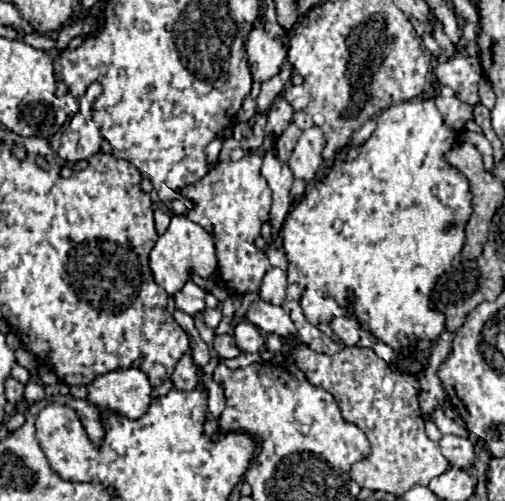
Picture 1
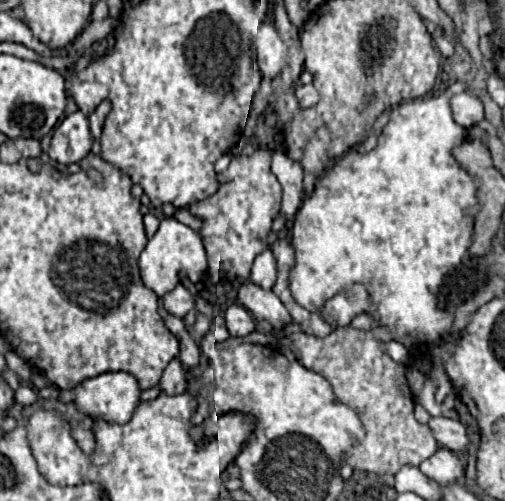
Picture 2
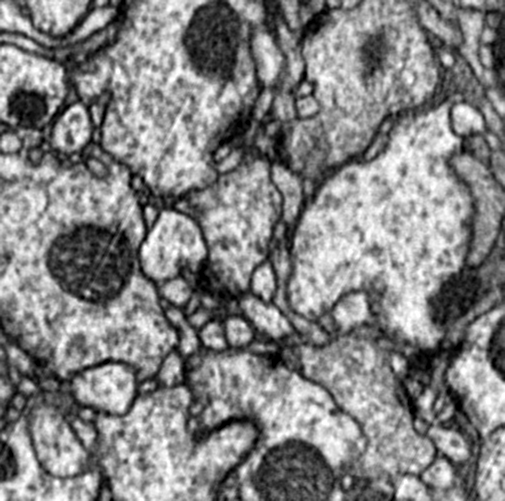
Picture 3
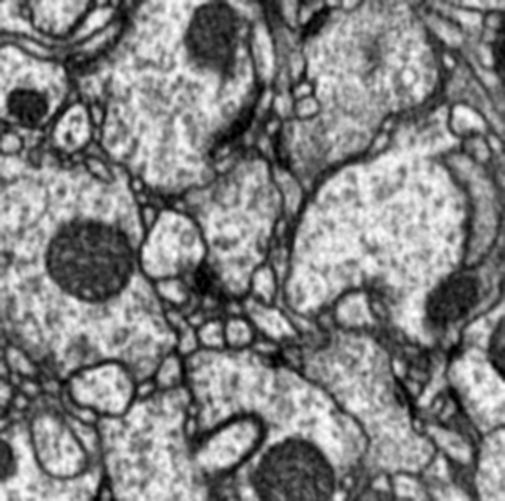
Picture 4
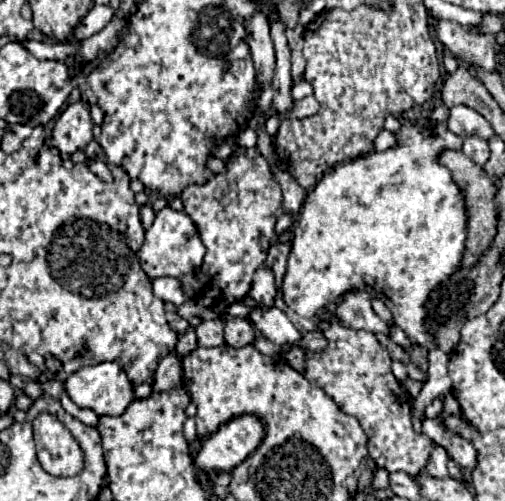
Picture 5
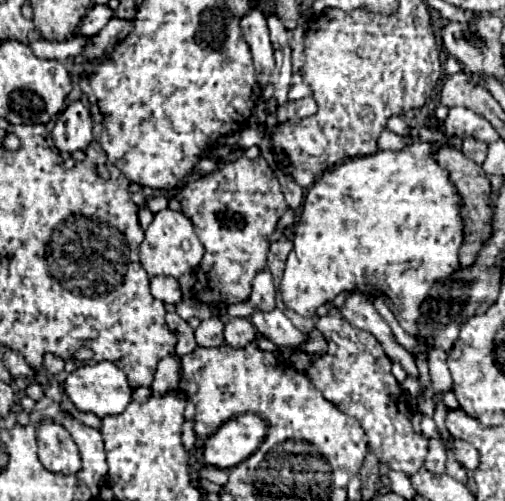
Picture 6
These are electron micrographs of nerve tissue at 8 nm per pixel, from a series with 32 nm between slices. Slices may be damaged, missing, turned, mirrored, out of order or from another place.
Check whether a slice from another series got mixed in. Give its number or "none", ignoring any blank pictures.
none

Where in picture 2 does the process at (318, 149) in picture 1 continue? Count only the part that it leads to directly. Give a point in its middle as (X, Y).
(314, 159)

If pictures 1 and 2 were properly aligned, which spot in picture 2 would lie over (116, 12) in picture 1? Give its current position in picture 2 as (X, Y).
(126, 30)

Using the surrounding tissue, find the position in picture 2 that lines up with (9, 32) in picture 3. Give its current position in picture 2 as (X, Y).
(9, 42)

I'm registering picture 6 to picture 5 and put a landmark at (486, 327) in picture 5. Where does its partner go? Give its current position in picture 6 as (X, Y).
(486, 327)

